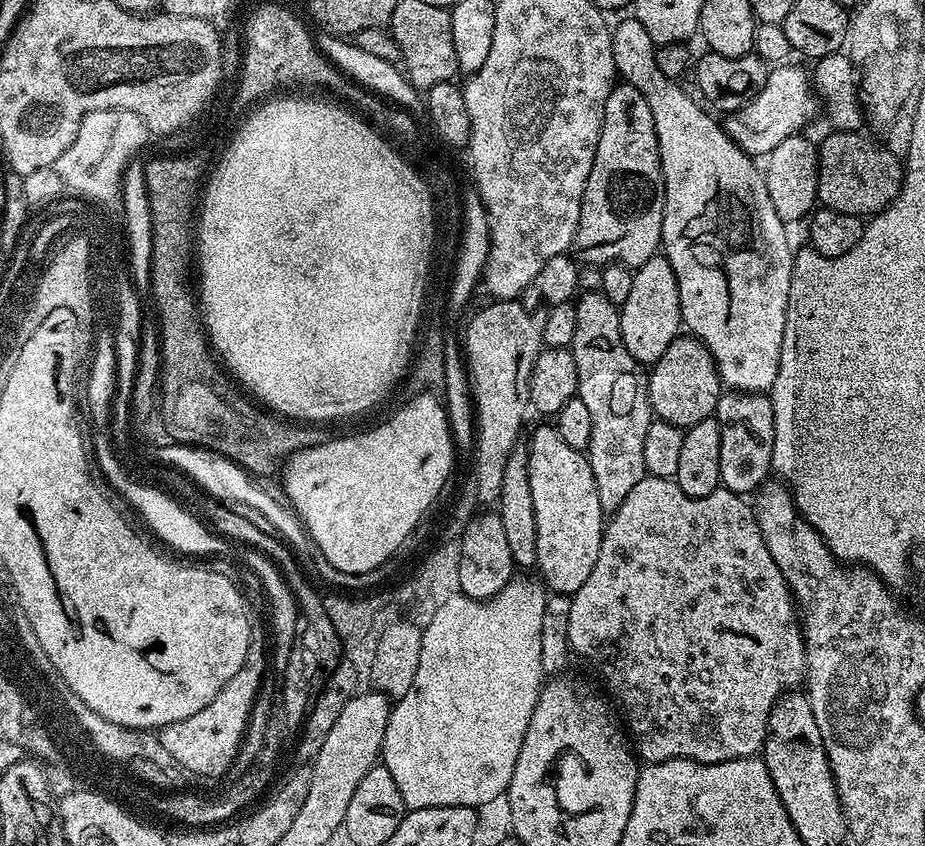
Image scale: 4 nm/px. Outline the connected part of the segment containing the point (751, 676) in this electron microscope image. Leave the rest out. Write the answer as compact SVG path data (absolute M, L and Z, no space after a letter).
M645 475L644 480L638 482L630 494L626 494L622 506L618 506L618 510L607 517L602 546L598 550L598 562L594 562L590 578L586 578L586 582L582 582L580 589L570 597L568 647L575 655L577 652L582 659L589 660L604 675L609 690L616 695L628 719L627 735L639 759L648 764L661 764L663 760L696 760L699 764L717 764L757 755L768 736L768 716L772 712L772 705L785 690L799 689L796 687L799 684L801 687L805 679L804 638L792 589L782 578L762 538L749 501L747 504L744 500L747 499L723 486L708 496L687 496L676 485L675 479Z

